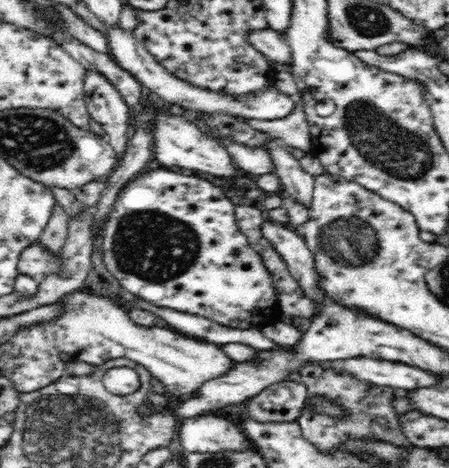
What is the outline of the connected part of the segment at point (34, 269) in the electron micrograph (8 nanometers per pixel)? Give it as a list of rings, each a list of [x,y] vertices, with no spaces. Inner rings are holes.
[[[37,241],[21,252],[17,269],[21,274],[42,279],[51,276],[51,273],[59,273],[61,269],[59,265],[61,265],[61,255],[51,254]]]

